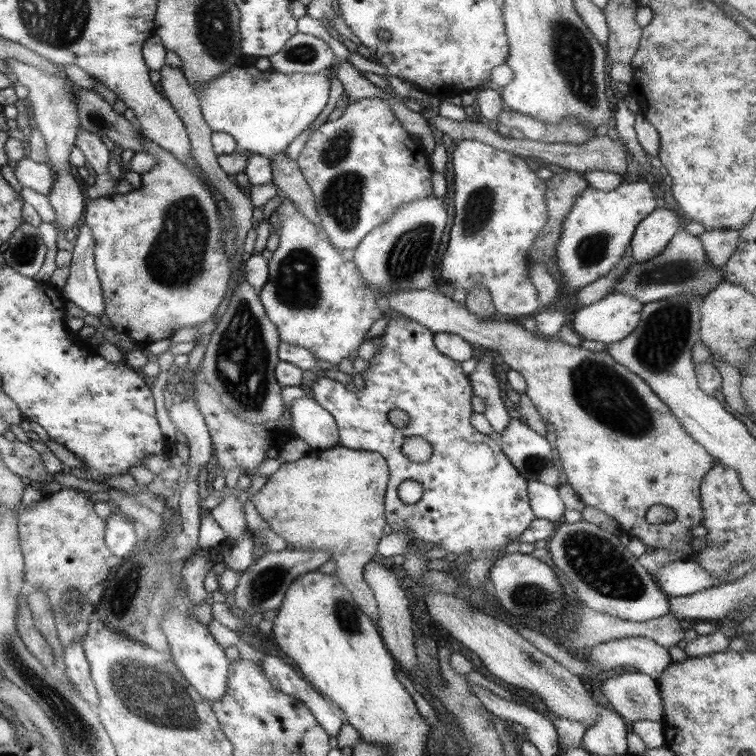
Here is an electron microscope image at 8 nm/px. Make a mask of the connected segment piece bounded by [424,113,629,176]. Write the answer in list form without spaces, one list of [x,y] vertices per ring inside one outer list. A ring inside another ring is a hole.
[[[437,113],[424,115],[424,118],[429,125],[435,126],[439,132],[442,132],[442,134],[449,136],[453,140],[475,139],[475,141],[487,144],[494,149],[511,153],[513,156],[521,157],[522,159],[525,156],[540,157],[545,163],[560,166],[565,171],[575,171],[579,174],[599,170],[599,172],[613,172],[613,174],[617,174],[617,176],[624,176],[625,173],[625,156],[627,156],[629,150],[621,144],[621,140],[613,140],[604,133],[592,136],[586,143],[579,145],[571,143],[545,143],[527,140],[525,138],[515,139],[510,136],[503,136],[497,133],[497,131],[491,131],[491,129],[484,125],[471,120],[455,122]]]

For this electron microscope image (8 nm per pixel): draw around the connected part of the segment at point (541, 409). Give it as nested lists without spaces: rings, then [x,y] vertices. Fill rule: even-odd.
[[[433,289],[395,290],[385,294],[385,297],[389,307],[432,333],[446,333],[448,336],[456,334],[472,346],[496,350],[503,356],[505,364],[524,378],[524,393],[541,419],[555,429],[555,450],[567,477],[566,484],[569,484],[584,506],[597,508],[599,512],[611,516],[619,524],[621,532],[635,536],[644,546],[680,555],[683,560],[693,561],[696,558],[698,552],[692,550],[690,543],[694,537],[689,530],[701,525],[699,488],[703,476],[716,463],[683,431],[667,406],[653,394],[642,378],[615,362],[604,350],[590,351],[559,340],[541,339],[514,322],[479,319],[465,305]],[[653,504],[671,508],[675,519],[660,525],[647,523],[645,512]]]

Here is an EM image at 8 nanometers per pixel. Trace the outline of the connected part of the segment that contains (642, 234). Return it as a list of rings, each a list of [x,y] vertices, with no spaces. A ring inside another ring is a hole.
[[[655,208],[654,212],[639,222],[631,237],[629,248],[634,262],[655,258],[679,230],[679,222],[673,212]]]

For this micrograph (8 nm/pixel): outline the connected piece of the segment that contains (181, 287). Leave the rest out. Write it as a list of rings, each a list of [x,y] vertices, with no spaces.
[[[141,134],[141,146],[143,146],[142,151],[151,154],[155,158],[155,162],[157,162],[151,170],[142,174],[141,186],[137,190],[131,190],[129,194],[113,194],[105,197],[97,197],[95,200],[85,200],[85,213],[83,214],[82,224],[85,224],[91,230],[93,240],[95,240],[93,256],[97,278],[99,278],[100,288],[103,293],[104,322],[113,330],[128,336],[131,341],[148,344],[155,342],[155,340],[163,340],[163,338],[169,339],[173,332],[179,330],[179,328],[195,326],[209,320],[215,313],[217,306],[221,304],[225,292],[227,292],[227,280],[229,280],[231,274],[231,266],[228,264],[229,260],[225,257],[223,243],[219,241],[223,225],[221,225],[221,219],[219,219],[215,197],[211,195],[211,191],[207,189],[207,185],[199,177],[195,178],[195,173],[191,174],[191,167],[185,167],[169,151],[151,142],[143,134]]]

